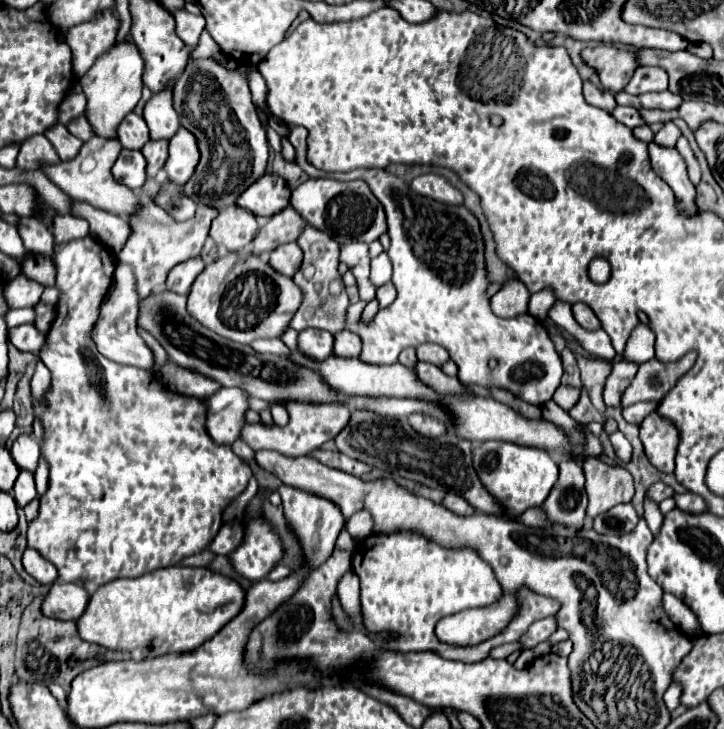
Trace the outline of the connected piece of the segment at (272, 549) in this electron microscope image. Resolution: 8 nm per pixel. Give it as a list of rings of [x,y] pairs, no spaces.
[[[264,518],[250,520],[246,524],[246,536],[238,550],[230,554],[234,570],[248,580],[262,580],[280,560],[282,546],[278,534]]]

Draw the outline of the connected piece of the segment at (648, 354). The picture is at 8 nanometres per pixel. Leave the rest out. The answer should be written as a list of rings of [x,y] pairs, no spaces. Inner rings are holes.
[[[638,314],[642,324],[634,328],[634,332],[630,334],[628,342],[626,342],[626,348],[624,348],[624,360],[626,362],[634,362],[634,364],[644,364],[648,360],[654,358],[654,334],[652,330],[648,328],[648,320],[646,320],[646,314]]]

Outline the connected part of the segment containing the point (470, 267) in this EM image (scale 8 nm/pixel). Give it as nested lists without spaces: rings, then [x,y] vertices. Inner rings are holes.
[[[290,128],[288,140],[296,148],[296,164],[310,178],[332,176],[340,182],[366,180],[372,194],[378,196],[386,212],[388,236],[390,236],[390,248],[386,250],[386,254],[394,268],[392,282],[396,286],[398,296],[390,306],[380,308],[378,314],[370,322],[362,322],[362,320],[358,322],[358,336],[362,340],[362,352],[358,358],[368,360],[370,364],[394,364],[398,362],[398,354],[402,352],[402,348],[418,346],[424,342],[434,342],[448,350],[450,358],[458,366],[458,380],[464,384],[478,384],[484,388],[502,388],[534,406],[542,406],[548,400],[552,400],[562,380],[560,354],[556,352],[554,342],[550,340],[546,328],[530,314],[520,314],[516,318],[500,318],[490,310],[488,298],[484,296],[484,290],[488,286],[486,272],[484,272],[484,244],[482,244],[478,220],[472,216],[472,212],[466,210],[464,206],[446,206],[436,200],[418,196],[404,184],[402,178],[388,174],[380,168],[352,170],[348,174],[320,172],[318,168],[312,168],[312,164],[308,164],[306,160],[306,152],[308,152],[306,138],[308,138],[306,128]],[[490,360],[496,360],[494,368],[490,368]]]

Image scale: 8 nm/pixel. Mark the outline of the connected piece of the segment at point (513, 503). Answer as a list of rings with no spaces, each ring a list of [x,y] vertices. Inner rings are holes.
[[[488,440],[482,446],[474,448],[472,456],[474,456],[474,468],[480,476],[480,482],[484,484],[484,488],[488,488],[488,492],[502,506],[504,514],[510,518],[522,516],[522,512],[526,512],[528,508],[542,506],[544,500],[548,498],[548,492],[552,490],[552,484],[556,484],[558,464],[542,448]]]

